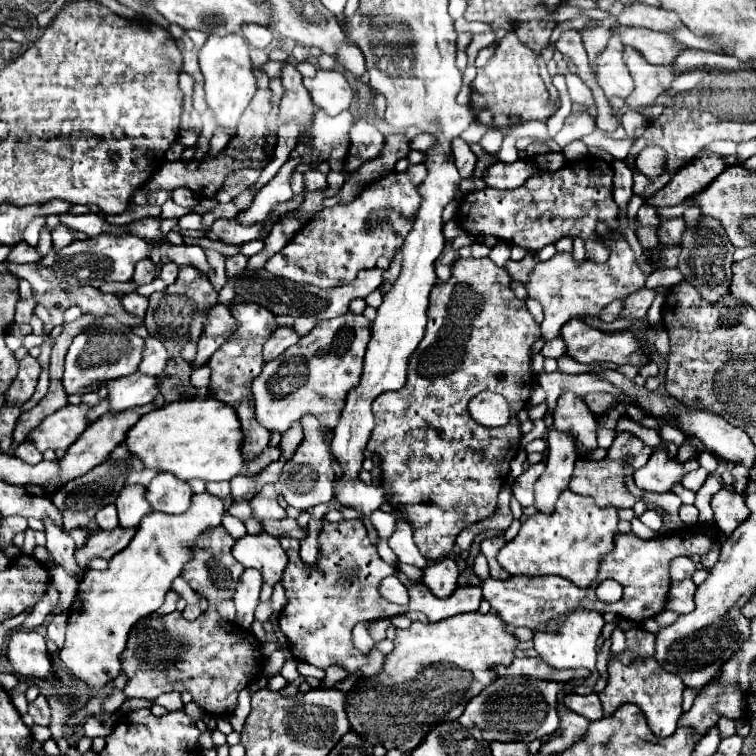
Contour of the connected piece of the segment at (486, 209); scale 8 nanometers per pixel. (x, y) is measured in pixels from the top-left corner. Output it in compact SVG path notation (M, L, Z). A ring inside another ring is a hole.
M568 165L554 173L540 171L522 187L512 191L482 189L466 193L458 205L456 219L466 233L494 235L528 251L540 251L544 245L556 243L562 237L580 237L586 245L586 257L604 263L610 257L610 249L604 247L598 237L596 225L604 221L612 231L618 229L618 205L612 197L612 177L614 171L610 165L604 165L604 169L594 165Z

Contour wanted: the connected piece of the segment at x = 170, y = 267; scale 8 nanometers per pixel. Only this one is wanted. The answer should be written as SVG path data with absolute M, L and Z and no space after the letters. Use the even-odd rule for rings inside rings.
M166 263L166 265L162 265L162 269L160 269L160 279L166 283L166 285L172 285L174 281L176 281L176 277L178 277L178 265L176 263Z

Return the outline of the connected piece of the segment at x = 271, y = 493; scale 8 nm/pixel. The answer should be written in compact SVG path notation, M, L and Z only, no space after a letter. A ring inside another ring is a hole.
M266 485L262 487L262 491L250 501L250 507L252 507L252 513L258 521L266 521L266 519L284 519L286 517L286 511L278 505L276 501L276 491L272 485Z

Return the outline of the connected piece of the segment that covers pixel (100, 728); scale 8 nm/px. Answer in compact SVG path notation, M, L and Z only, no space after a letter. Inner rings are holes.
M88 717L82 727L84 727L84 735L88 737L108 737L112 733L112 729L104 727L104 723L98 721L96 717Z

